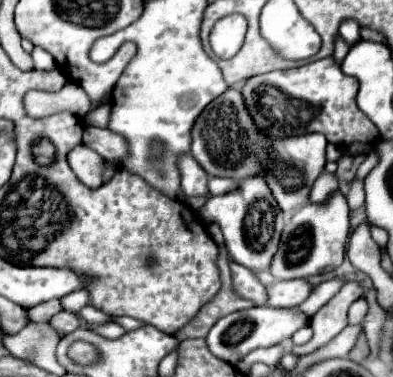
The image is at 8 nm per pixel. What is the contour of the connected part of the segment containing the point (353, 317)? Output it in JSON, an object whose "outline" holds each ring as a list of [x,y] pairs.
{"outline":[[[366,299],[354,301],[354,303],[350,305],[350,311],[348,311],[348,323],[350,323],[350,325],[362,323],[364,317],[366,317],[366,313],[368,313],[368,303],[366,303]]]}

